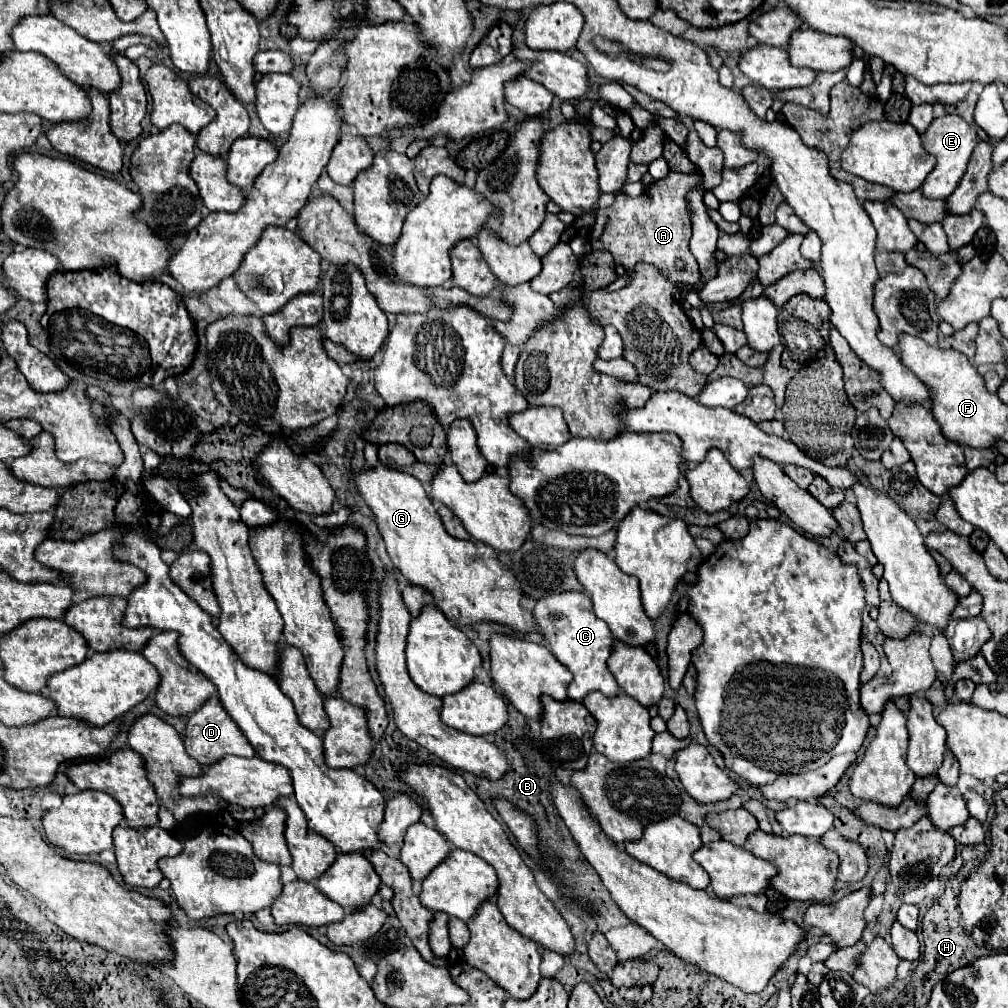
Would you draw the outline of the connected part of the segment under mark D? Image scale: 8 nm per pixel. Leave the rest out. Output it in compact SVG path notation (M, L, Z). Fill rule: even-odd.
M217 696L209 698L197 712L193 712L189 716L187 736L185 736L185 748L187 748L189 756L193 760L197 760L199 764L203 764L203 766L211 766L211 764L219 762L221 758L229 756L229 754L233 754L233 756L245 756L245 758L253 758L255 756L255 750L251 748L251 744L243 736L243 732L239 730L239 726L223 710L223 704L221 704L221 700Z

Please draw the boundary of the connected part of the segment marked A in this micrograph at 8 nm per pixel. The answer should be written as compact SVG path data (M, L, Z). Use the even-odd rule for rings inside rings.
M669 172L637 198L617 194L609 208L597 210L597 220L591 232L593 250L609 250L615 264L621 264L625 270L633 270L637 262L647 262L673 284L695 284L701 278L701 272L695 256L689 250L691 220L685 210L685 194L693 184L699 182L699 174ZM675 260L681 260L683 266L675 266Z

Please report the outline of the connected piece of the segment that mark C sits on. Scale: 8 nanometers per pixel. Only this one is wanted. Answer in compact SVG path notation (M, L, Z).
M563 592L557 596L547 596L535 604L533 614L555 658L559 658L559 662L567 666L573 674L573 682L567 690L571 700L581 702L589 692L595 690L603 692L605 696L619 694L619 684L607 668L607 658L611 656L615 638L609 626L595 616L593 602L583 592Z

